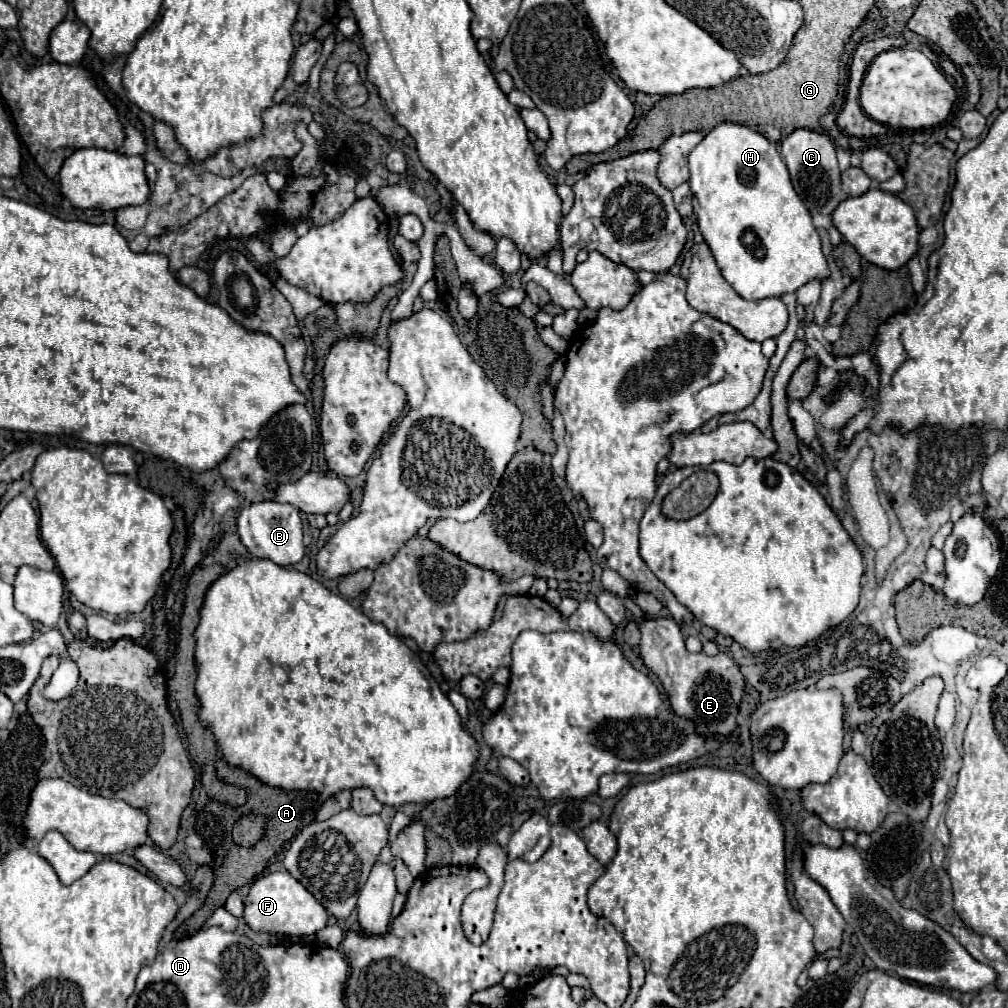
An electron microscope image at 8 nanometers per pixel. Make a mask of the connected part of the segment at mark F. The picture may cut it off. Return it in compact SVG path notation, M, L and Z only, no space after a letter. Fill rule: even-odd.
M286 870L266 872L252 882L242 918L256 932L272 932L288 936L310 936L328 924L326 908Z

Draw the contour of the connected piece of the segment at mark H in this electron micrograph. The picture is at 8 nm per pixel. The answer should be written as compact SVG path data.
M722 122L714 126L690 152L688 184L694 194L694 212L700 234L710 246L724 280L742 298L762 300L770 296L782 296L786 292L796 292L812 278L822 280L830 274L810 212L798 198L790 182L786 162L778 154L776 144L772 144L764 134L734 122Z

